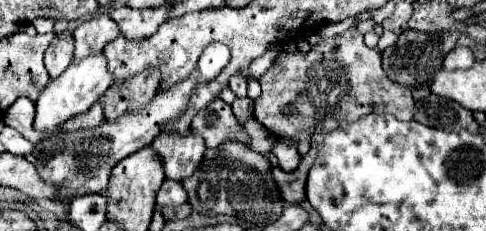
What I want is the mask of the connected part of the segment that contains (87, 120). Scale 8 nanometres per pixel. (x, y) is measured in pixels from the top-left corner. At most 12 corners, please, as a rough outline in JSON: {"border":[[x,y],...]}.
{"border":[[96,102],[88,112],[66,120],[60,128],[74,132],[94,128],[104,118],[102,106]]}

